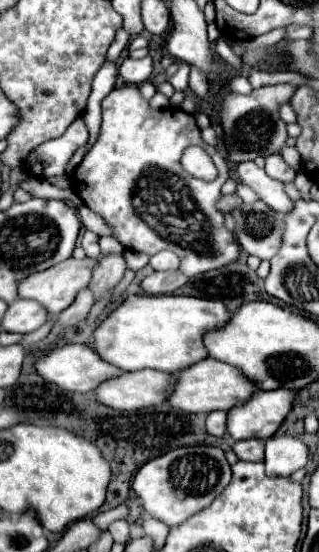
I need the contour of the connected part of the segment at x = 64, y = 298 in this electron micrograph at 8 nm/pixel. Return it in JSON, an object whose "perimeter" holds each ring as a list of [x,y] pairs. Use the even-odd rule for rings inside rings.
{"perimeter":[[[66,259],[50,269],[30,273],[18,281],[18,297],[38,301],[50,315],[58,315],[74,301],[78,289],[84,289],[92,277],[96,259]]]}

